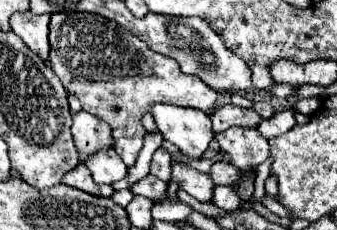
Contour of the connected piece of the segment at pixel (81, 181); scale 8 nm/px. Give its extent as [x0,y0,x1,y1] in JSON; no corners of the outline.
[63,164,115,198]

